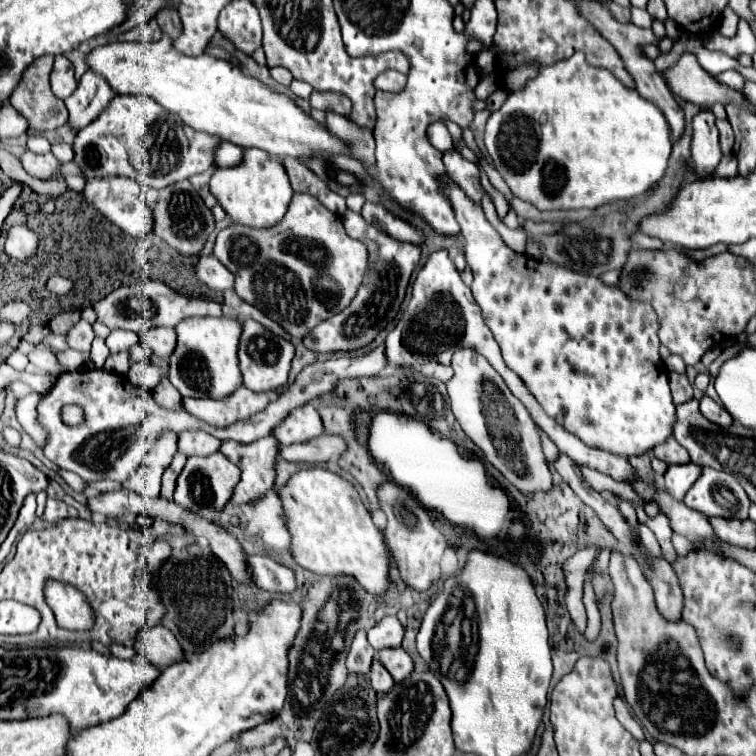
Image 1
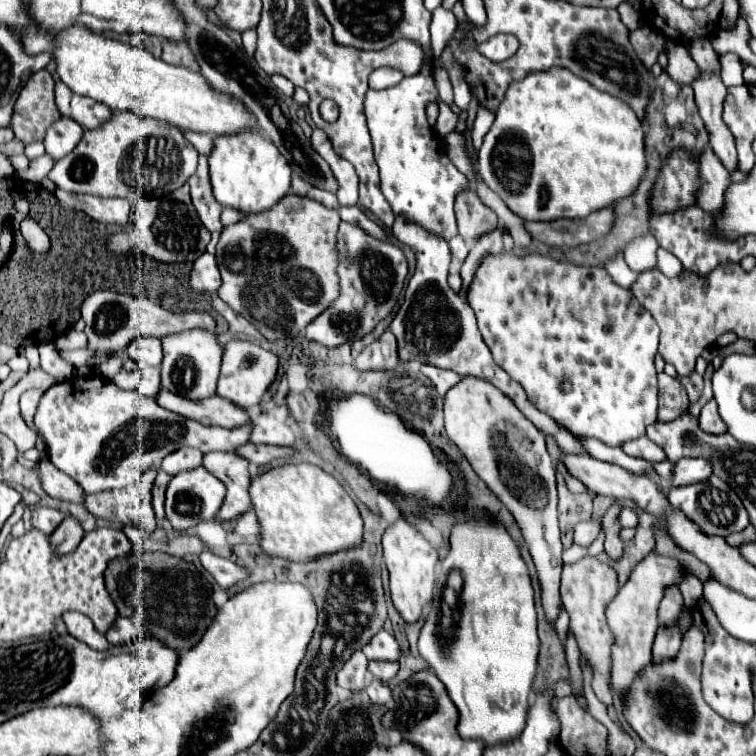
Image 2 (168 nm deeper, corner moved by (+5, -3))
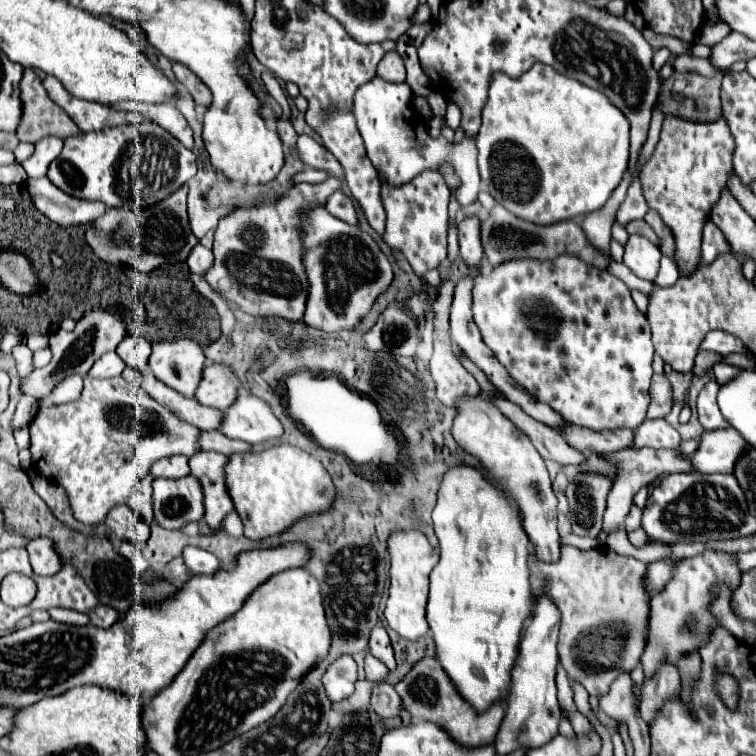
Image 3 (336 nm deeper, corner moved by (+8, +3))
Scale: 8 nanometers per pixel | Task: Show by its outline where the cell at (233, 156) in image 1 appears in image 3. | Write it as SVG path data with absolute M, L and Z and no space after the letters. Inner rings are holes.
M121 102L115 108L121 110L131 110L137 112L153 122L157 122L159 126L163 126L165 130L169 130L177 140L183 142L183 146L193 148L193 132L185 120L185 116L173 106L173 104L143 104L143 102Z

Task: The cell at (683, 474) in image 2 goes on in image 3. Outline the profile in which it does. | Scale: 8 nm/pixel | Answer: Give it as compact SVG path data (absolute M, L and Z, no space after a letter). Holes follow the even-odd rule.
M735 428L713 430L701 434L699 448L691 456L691 466L699 474L731 474L735 460L749 444L735 432Z

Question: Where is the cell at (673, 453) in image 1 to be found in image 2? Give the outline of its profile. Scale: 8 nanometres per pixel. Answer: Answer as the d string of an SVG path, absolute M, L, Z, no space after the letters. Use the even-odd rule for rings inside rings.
M636 438L636 440L630 440L630 442L624 442L620 446L628 456L636 456L636 458L644 458L644 460L650 460L650 462L662 462L666 460L666 456L662 456L662 450L646 440L646 438Z

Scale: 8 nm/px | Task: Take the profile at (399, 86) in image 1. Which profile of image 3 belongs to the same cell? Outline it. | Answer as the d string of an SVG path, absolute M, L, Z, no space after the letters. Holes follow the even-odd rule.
M387 52L377 66L377 76L387 82L405 82L403 58L397 52Z

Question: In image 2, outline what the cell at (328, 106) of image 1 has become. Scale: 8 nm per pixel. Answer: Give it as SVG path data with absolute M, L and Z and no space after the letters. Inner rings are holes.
M325 100L320 106L320 113L327 122L334 122L339 115L338 106L332 100Z

